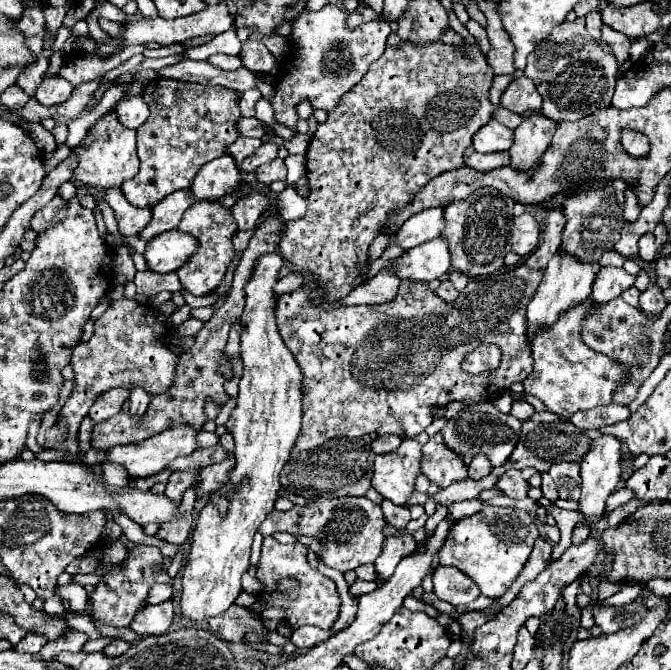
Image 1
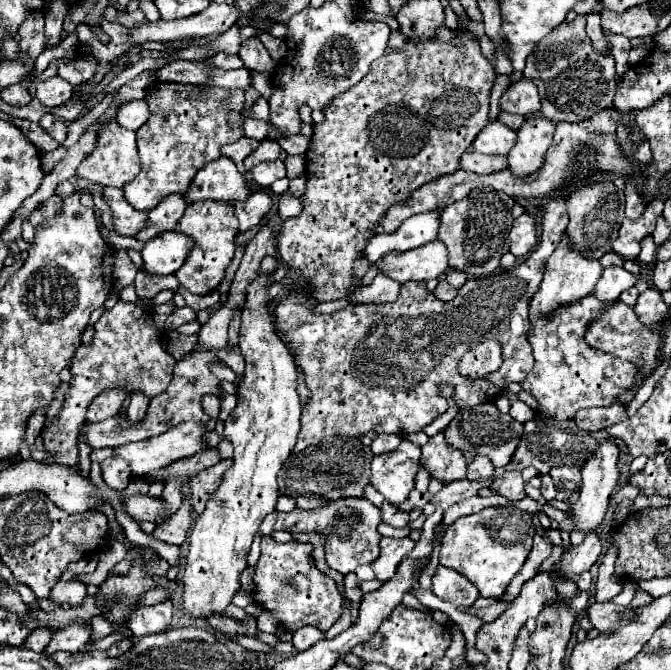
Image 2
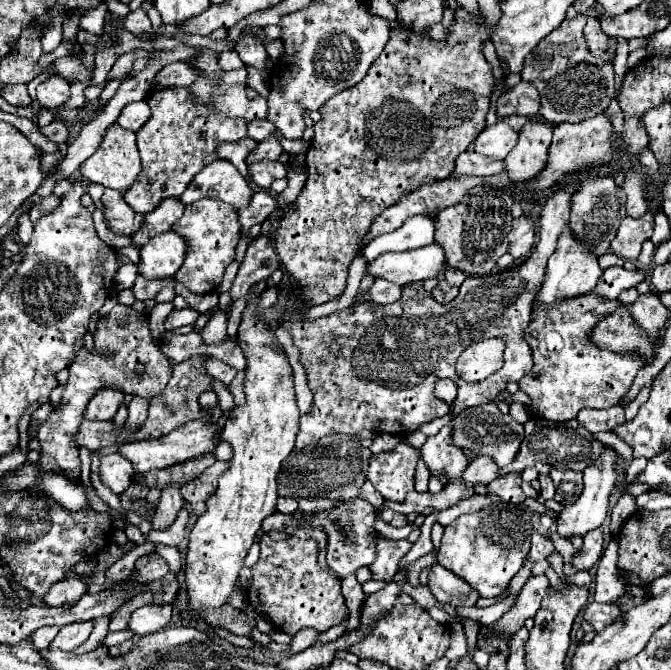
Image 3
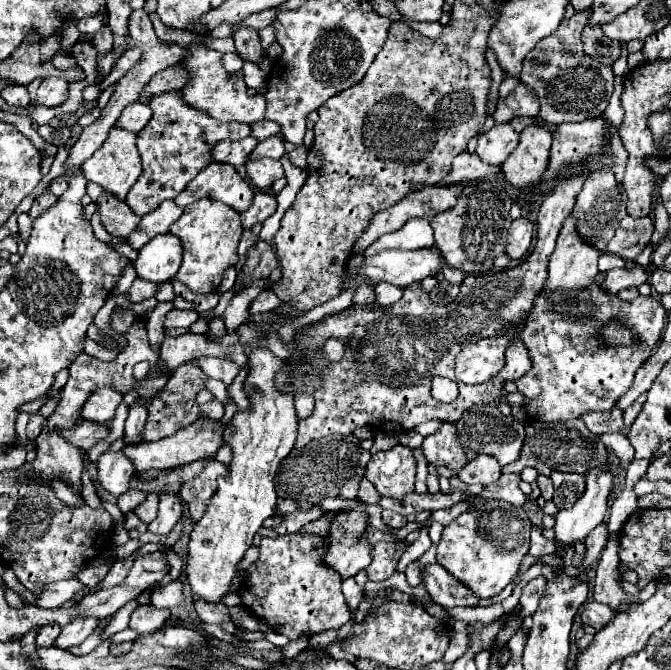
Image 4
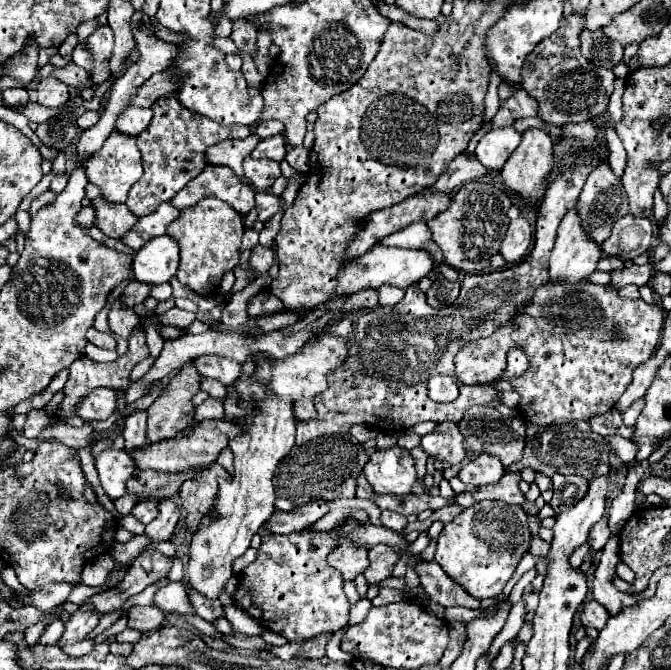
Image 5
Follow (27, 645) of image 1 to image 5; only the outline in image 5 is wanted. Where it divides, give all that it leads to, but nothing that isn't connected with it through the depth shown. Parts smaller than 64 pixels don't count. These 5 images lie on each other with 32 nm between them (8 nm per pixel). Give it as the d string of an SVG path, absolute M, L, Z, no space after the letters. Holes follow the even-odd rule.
M55 620L52 624L46 627L38 641L42 642L42 644L58 644L64 629L65 623L60 620Z

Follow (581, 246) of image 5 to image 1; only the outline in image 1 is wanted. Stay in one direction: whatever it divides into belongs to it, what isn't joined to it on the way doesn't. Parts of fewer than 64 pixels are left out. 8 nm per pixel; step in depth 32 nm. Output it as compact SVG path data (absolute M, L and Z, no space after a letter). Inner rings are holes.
M558 250L550 258L550 262L546 266L546 272L544 272L544 278L542 278L534 298L528 304L528 340L534 336L536 328L550 326L560 316L560 312L580 304L582 300L586 300L592 294L592 284L594 284L598 272L600 272L600 264L598 262L588 264L588 262L578 260L574 254Z

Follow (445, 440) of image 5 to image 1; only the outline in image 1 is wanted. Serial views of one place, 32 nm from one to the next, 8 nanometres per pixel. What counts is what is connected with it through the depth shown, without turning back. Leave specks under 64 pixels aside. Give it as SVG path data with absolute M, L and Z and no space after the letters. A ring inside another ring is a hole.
M436 434L422 446L422 472L430 482L446 488L452 482L466 478L466 464L460 454L456 456L456 452L446 448L442 434Z

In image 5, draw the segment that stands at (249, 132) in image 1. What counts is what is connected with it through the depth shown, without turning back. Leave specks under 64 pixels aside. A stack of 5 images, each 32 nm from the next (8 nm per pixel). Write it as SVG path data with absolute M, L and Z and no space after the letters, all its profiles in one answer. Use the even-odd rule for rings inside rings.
M264 120L264 122L260 122L260 126L256 130L256 134L260 138L270 138L270 136L276 136L282 132L284 132L284 124L278 120Z

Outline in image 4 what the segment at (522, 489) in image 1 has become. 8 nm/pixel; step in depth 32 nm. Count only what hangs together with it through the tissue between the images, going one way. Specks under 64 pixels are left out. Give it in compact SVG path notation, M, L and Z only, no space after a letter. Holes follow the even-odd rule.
M504 474L500 476L500 480L496 480L496 484L488 484L480 494L478 498L484 498L484 500L504 500L504 502L510 502L514 506L522 506L526 502L526 496L522 494L520 490L520 474Z

